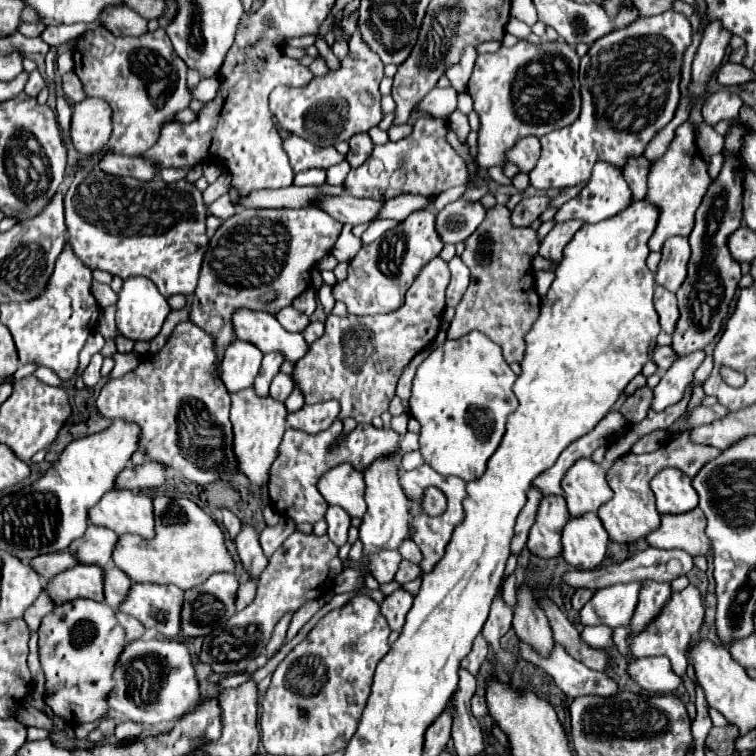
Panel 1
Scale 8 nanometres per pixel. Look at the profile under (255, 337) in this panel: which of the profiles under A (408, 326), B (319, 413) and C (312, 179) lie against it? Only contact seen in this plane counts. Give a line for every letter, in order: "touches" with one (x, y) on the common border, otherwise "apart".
A: touches (304, 355)
B: apart
C: apart

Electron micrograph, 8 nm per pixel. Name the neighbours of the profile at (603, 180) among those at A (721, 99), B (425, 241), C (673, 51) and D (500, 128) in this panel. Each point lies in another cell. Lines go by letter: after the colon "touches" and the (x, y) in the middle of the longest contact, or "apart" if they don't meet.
A: apart
B: apart
C: touches (596, 163)
D: apart

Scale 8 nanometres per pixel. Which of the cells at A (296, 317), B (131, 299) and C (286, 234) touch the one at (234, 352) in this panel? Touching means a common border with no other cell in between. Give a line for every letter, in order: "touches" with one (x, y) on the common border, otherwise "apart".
A: apart
B: apart
C: touches (225, 350)

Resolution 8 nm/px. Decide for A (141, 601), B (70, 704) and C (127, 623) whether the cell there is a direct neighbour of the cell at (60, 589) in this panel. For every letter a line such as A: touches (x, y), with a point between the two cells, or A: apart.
A: apart
B: touches (79, 598)
C: apart

